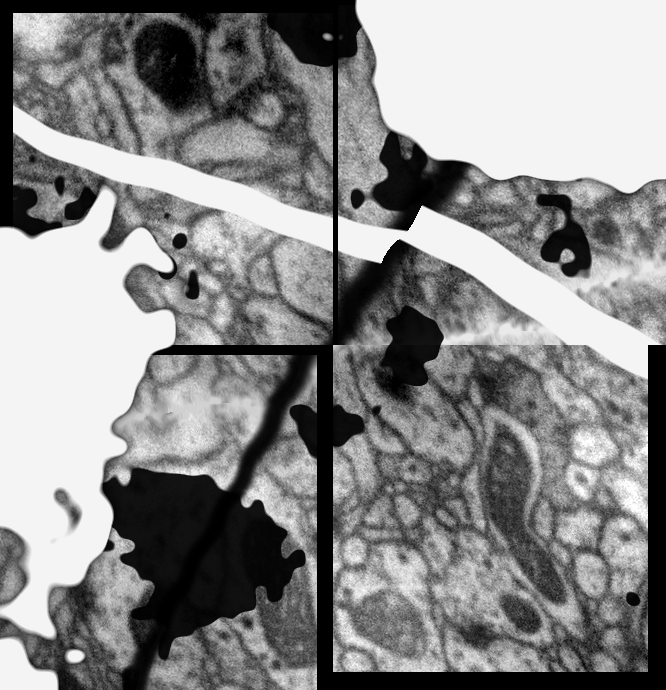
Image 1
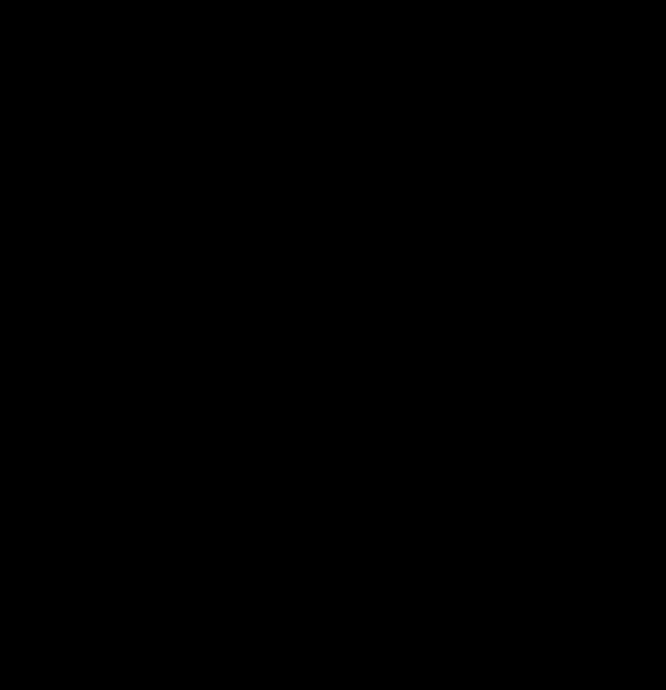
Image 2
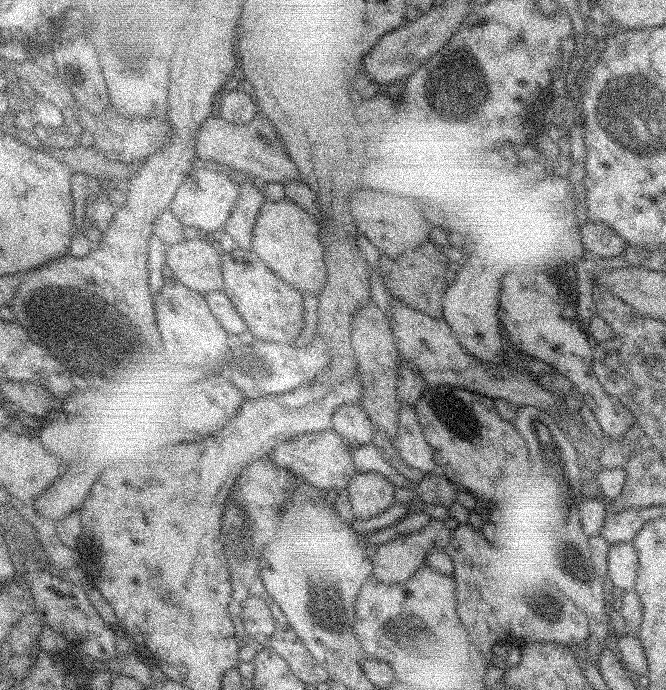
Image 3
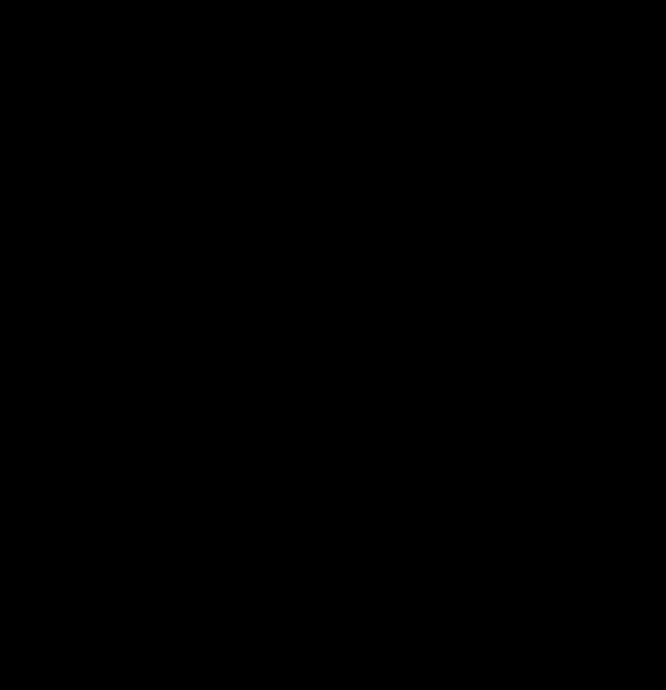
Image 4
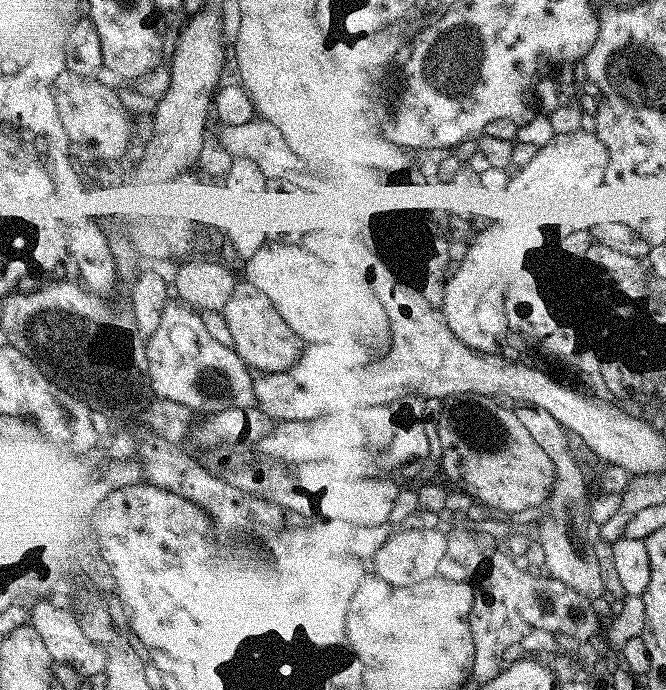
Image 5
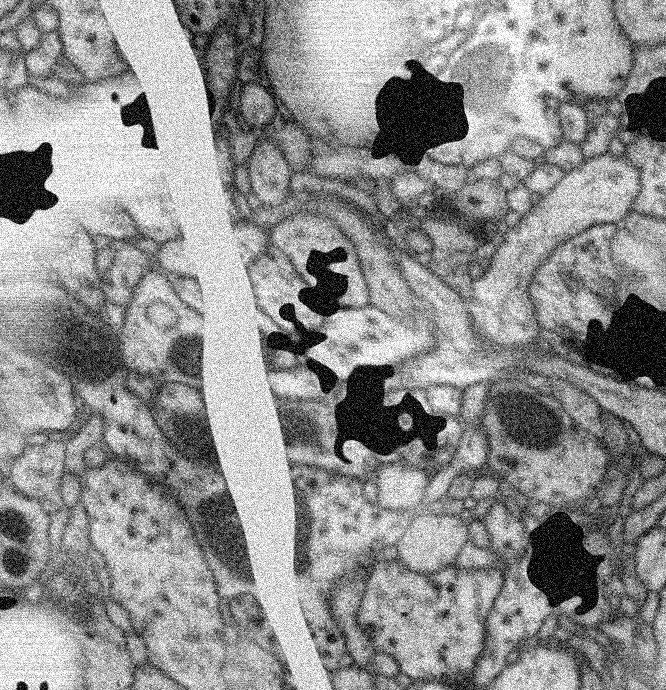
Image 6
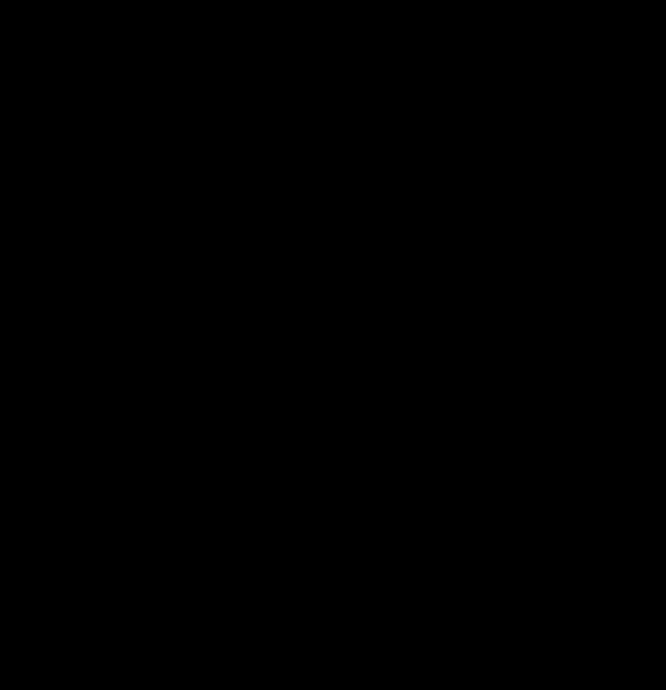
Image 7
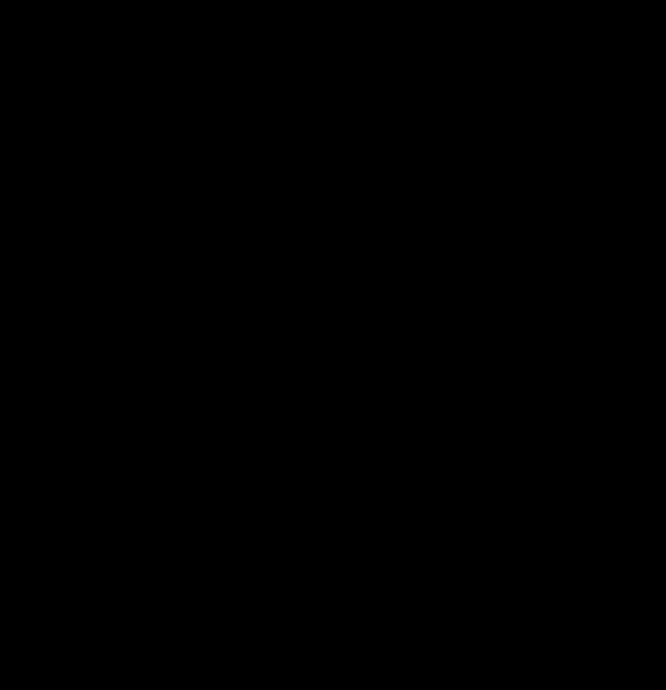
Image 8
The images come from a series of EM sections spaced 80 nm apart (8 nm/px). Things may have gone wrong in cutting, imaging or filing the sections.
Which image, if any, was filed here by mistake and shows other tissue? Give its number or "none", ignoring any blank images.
none

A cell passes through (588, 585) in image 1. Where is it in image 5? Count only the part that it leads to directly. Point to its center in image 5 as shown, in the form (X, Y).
(631, 561)

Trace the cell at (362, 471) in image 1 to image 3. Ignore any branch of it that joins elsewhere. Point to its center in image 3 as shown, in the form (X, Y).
(377, 362)

